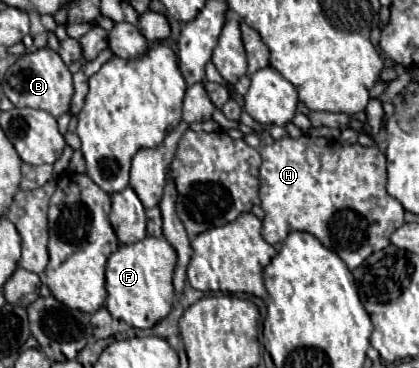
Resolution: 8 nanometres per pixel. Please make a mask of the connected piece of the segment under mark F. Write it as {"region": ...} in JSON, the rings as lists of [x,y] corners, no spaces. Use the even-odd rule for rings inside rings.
{"region":[[[146,236],[136,244],[122,244],[106,266],[106,308],[116,320],[124,320],[128,326],[148,330],[156,322],[168,316],[174,302],[172,274],[176,266],[176,250],[164,240]]]}

